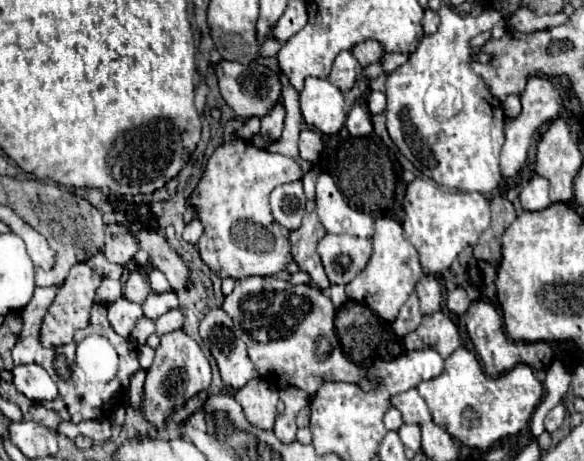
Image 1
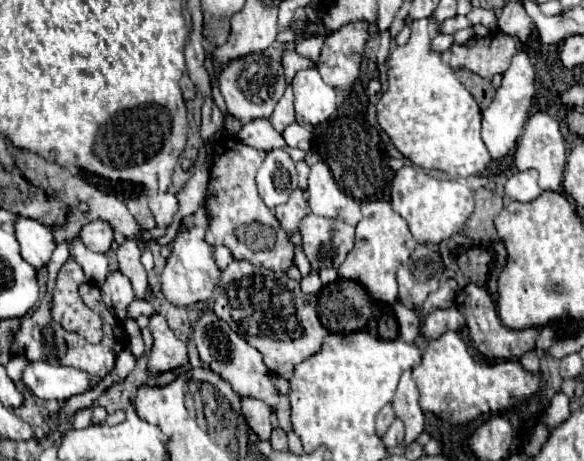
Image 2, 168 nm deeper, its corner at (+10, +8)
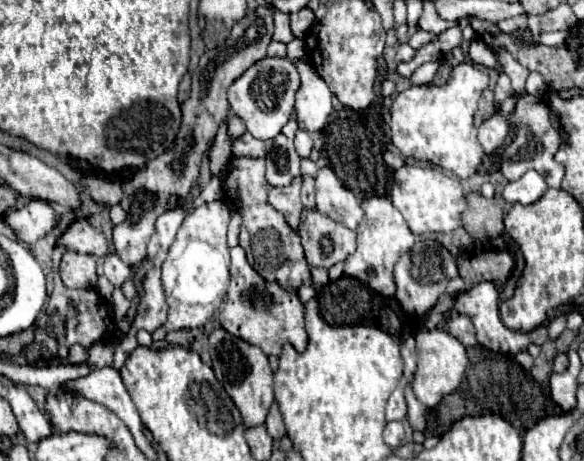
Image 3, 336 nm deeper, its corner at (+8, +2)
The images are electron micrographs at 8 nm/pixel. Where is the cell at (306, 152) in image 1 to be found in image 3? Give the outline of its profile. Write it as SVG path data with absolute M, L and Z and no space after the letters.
M298 130L298 132L296 132L296 138L294 138L294 146L296 146L296 152L298 152L302 158L308 158L308 156L310 156L310 150L312 150L312 138L308 136L308 132Z

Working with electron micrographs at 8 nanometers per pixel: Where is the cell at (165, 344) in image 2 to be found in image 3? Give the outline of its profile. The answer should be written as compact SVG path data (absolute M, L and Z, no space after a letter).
M152 268L146 272L142 280L142 296L138 300L132 326L154 332L166 322L166 314L168 314L168 304L160 284L160 270Z

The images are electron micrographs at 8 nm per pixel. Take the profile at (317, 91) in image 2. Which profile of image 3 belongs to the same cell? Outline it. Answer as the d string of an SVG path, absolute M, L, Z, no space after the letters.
M304 58L294 60L294 66L302 80L302 86L296 94L298 122L304 126L304 130L318 132L324 128L332 113L332 92Z

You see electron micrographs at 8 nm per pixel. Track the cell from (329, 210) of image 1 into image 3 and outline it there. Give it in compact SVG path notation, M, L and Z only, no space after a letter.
M326 166L316 176L316 208L332 220L354 230L364 218L358 198L340 182L340 178Z

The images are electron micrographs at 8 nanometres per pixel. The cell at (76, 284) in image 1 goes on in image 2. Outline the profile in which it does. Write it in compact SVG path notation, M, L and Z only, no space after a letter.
M68 258L56 278L50 312L54 322L58 322L62 328L80 332L88 338L88 342L98 344L102 340L102 320L78 296L78 286L84 282L86 276L82 268Z

